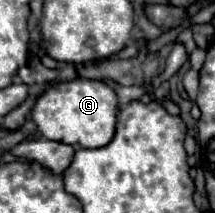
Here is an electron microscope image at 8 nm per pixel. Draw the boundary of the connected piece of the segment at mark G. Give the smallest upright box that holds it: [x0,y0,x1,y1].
[31,79,117,149]

